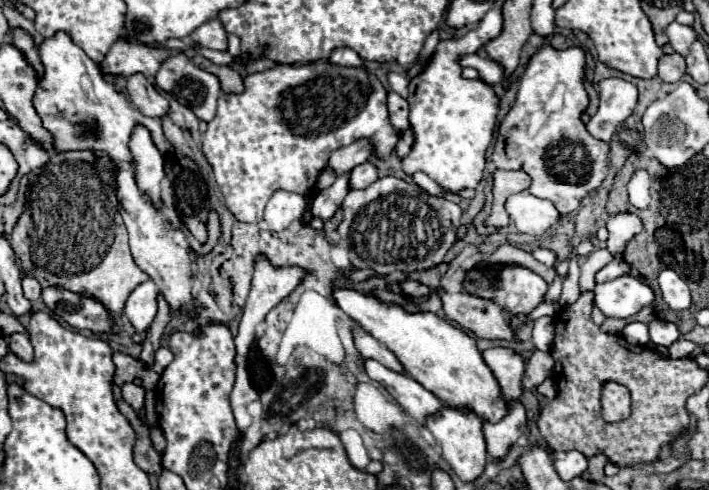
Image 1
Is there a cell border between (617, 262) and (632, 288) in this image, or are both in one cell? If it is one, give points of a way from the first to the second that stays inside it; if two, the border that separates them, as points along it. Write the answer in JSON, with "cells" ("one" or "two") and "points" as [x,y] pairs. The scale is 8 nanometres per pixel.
{"cells":"two","points":[[597,284],[609,283],[610,281],[615,281],[620,277],[625,277],[629,275]]}

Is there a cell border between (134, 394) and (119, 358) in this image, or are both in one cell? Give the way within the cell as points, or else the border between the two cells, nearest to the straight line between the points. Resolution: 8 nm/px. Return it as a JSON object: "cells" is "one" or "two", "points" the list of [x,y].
{"cells":"two","points":[[119,388],[121,386],[124,386],[125,384],[128,384],[129,382],[135,382]]}

